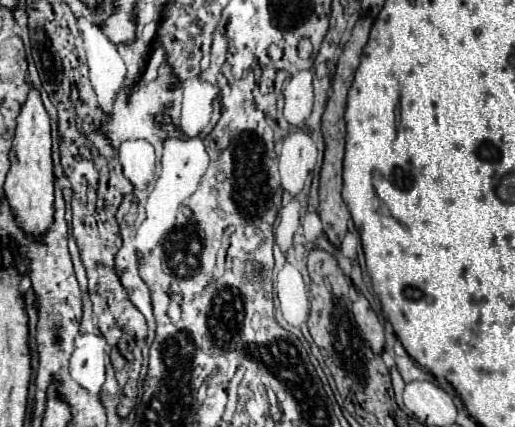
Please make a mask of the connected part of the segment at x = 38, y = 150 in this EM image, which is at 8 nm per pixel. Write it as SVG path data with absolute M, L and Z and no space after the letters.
M30 87L30 93L16 117L16 131L12 137L12 149L8 153L10 171L6 175L4 195L10 201L20 227L32 237L42 235L50 227L54 215L54 171L50 149L50 117L42 105L40 91Z

